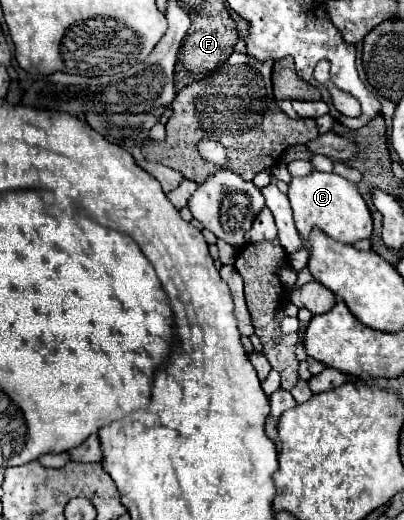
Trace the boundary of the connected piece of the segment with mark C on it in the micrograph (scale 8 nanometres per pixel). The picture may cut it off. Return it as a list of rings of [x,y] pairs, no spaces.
[[[311,172],[303,178],[293,178],[289,184],[289,200],[293,208],[293,218],[299,234],[305,238],[313,226],[321,228],[327,236],[343,242],[353,244],[357,240],[369,238],[373,232],[373,218],[371,212],[359,194],[355,182],[335,174],[335,172]]]

